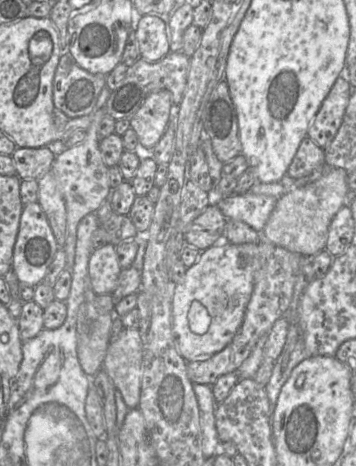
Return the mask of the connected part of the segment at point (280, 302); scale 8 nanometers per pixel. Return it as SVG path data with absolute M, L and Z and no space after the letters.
M261 234L258 247L260 253L259 267L254 273L253 291L245 310L243 322L232 341L224 349L209 358L187 362L187 374L193 384L213 385L218 377L236 371L248 358L258 339L264 334L269 334L274 323L288 313L292 301L294 285L298 274L301 273L300 260L302 255L263 240Z

